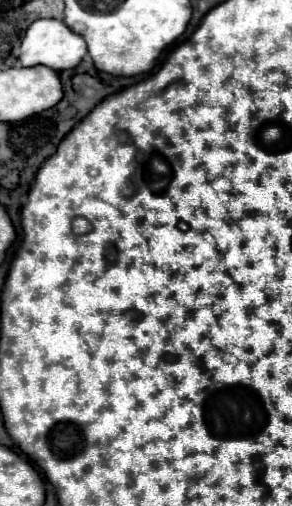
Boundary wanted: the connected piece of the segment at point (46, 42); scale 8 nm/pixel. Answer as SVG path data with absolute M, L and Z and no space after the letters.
M36 20L28 26L26 36L20 46L20 64L22 66L48 66L52 70L70 70L80 64L86 54L86 42L80 34L74 34L62 20Z

